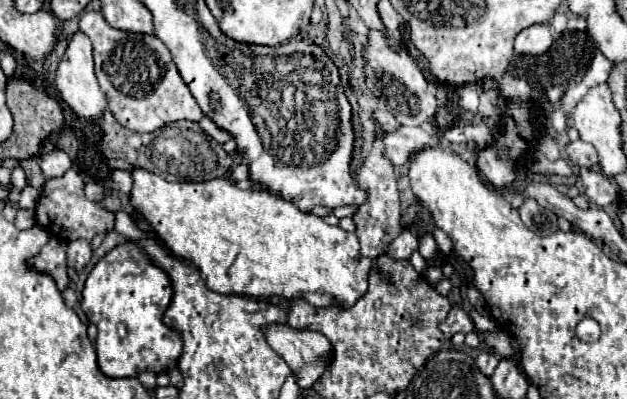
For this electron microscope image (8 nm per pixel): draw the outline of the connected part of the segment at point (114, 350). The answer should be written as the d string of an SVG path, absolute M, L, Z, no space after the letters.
M131 241L119 243L89 273L81 309L97 327L97 363L107 377L137 377L143 371L169 373L181 357L181 335L161 319L173 297L165 271L149 263L147 255Z

